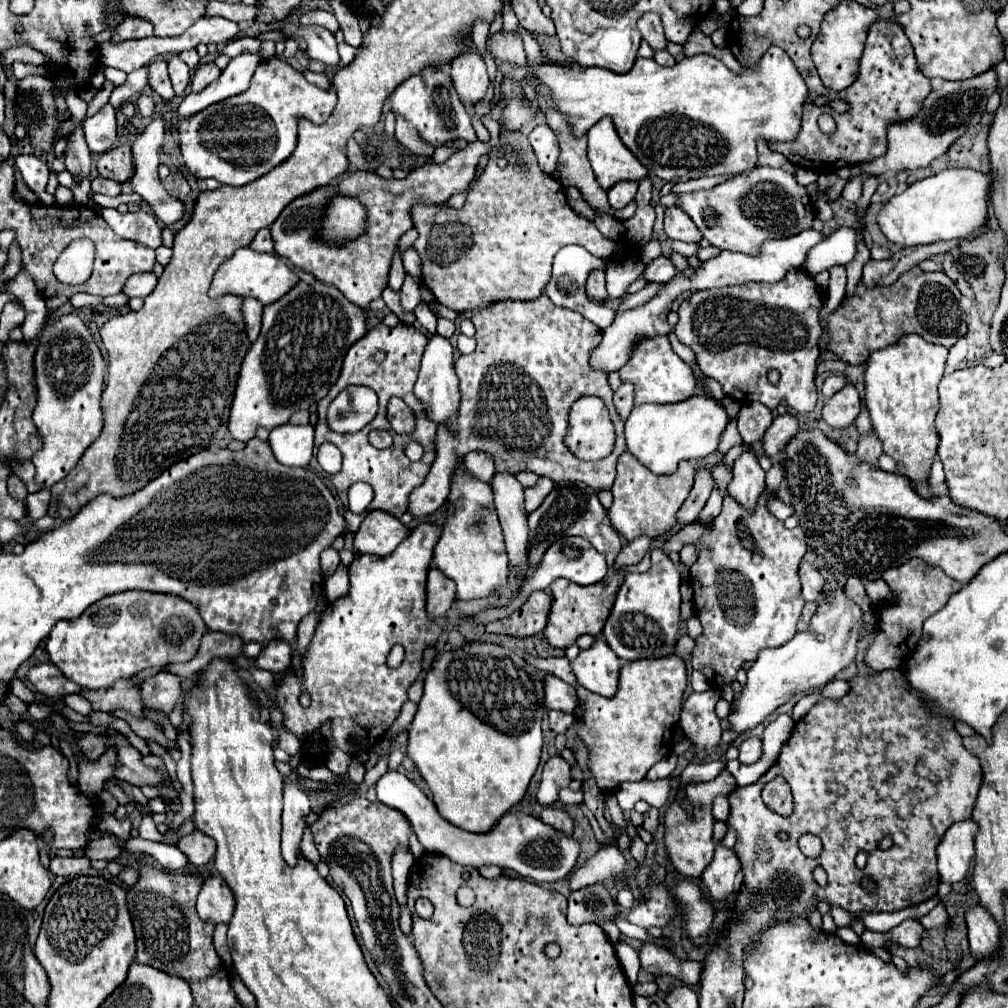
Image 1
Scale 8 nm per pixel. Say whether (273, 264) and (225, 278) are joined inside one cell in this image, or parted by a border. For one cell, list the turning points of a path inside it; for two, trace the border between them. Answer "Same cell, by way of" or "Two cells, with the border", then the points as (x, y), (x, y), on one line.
Same cell, by way of (249, 272)

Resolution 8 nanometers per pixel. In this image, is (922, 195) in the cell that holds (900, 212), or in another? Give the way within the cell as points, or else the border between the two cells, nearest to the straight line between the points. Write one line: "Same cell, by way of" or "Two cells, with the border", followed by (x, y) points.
Same cell, by way of (911, 201)

